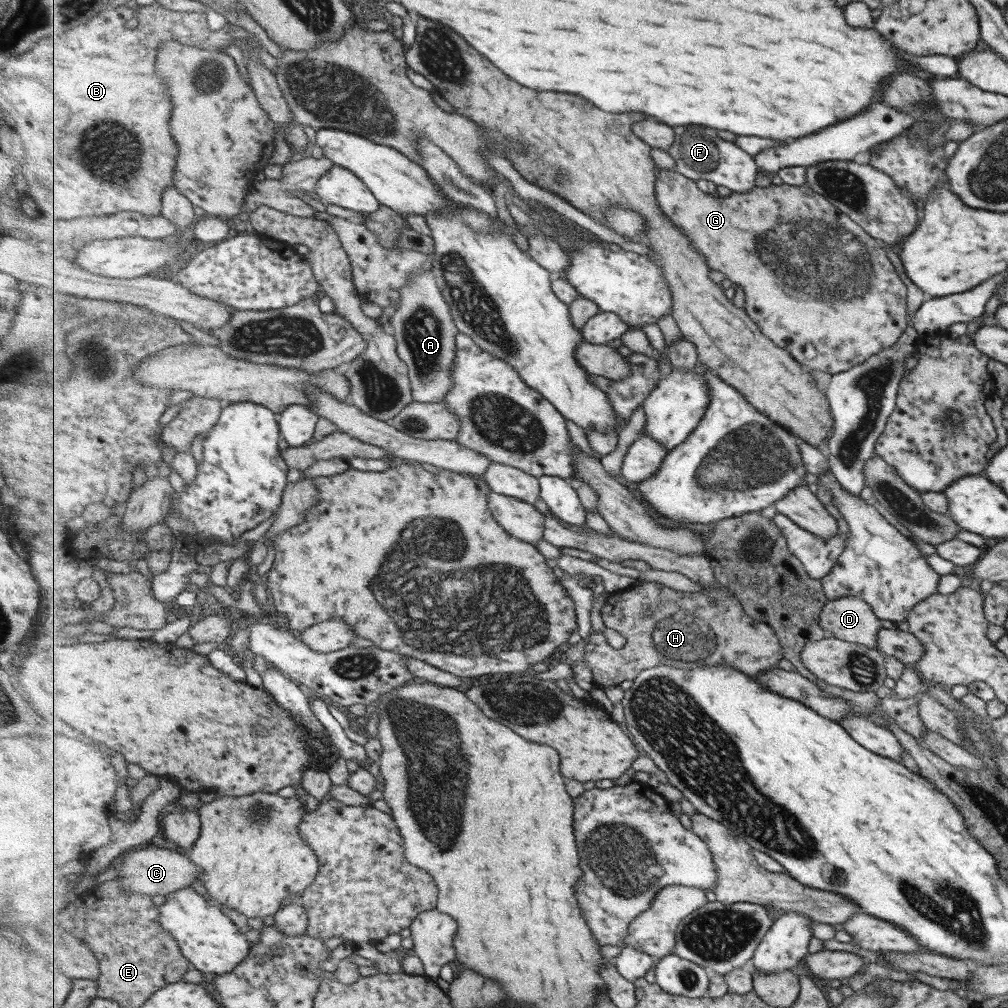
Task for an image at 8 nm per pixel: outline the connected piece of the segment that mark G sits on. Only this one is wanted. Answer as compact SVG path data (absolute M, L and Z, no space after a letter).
M661 169L658 183L655 187L655 196L659 202L659 208L673 221L675 226L682 228L690 240L694 242L701 254L704 254L709 267L722 272L726 278L725 283L740 285L745 294L745 309L749 316L762 328L762 331L771 337L781 348L787 349L794 358L813 373L828 377L838 372L846 371L856 364L879 352L881 349L890 347L907 327L905 314L905 285L902 283L894 266L886 258L883 245L857 223L852 221L846 213L842 213L826 198L813 192L808 184L793 186L791 184L772 185L767 187L755 187L749 192L733 192L728 197L712 196L711 193L703 192L698 187L697 180L686 178L674 170Z

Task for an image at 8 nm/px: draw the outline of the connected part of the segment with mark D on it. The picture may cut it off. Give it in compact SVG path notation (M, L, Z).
M855 597L828 601L818 614L818 624L826 635L839 640L876 648L876 632L881 628L867 602Z

